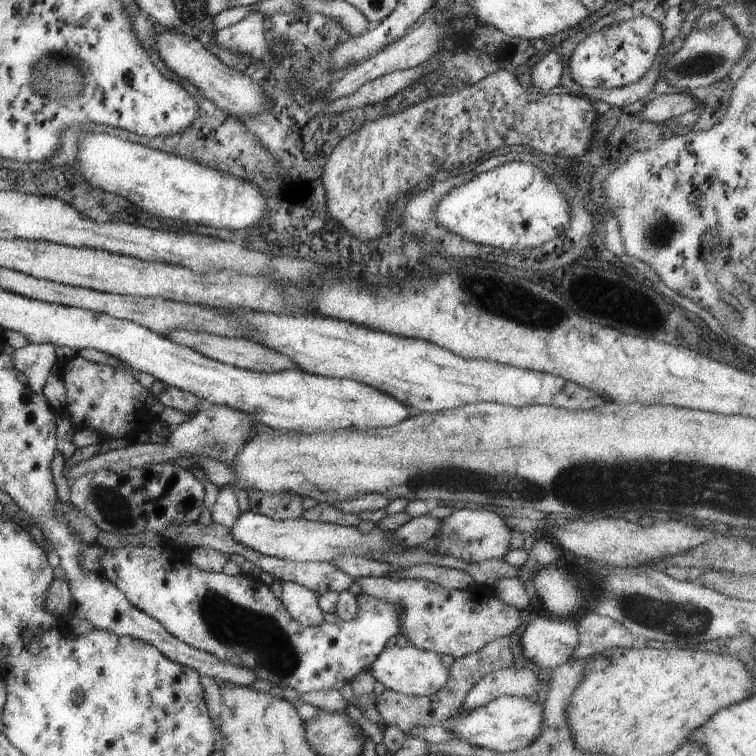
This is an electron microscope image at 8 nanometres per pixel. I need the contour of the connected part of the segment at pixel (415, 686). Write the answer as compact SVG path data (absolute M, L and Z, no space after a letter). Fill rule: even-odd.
M394 645L383 648L367 669L373 679L385 689L393 690L402 696L424 697L437 692L448 678L447 668L435 652L422 650L412 645L405 648Z

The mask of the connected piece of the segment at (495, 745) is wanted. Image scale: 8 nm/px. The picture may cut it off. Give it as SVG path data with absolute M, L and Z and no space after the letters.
M504 695L473 710L457 711L442 725L456 739L469 742L471 746L479 746L497 753L513 752L533 744L533 740L539 738L543 726L543 706L525 696Z

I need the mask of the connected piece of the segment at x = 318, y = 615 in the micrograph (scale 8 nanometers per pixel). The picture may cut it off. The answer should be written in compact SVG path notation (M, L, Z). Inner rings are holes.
M280 582L279 600L287 613L302 626L317 626L323 621L323 612L317 606L318 595L293 582Z

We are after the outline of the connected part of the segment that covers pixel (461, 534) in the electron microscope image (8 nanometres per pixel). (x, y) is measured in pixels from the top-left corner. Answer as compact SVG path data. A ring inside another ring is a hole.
M461 509L439 520L439 528L433 534L434 552L441 556L454 556L467 564L480 563L487 559L503 559L509 549L511 534L498 516L487 510Z

